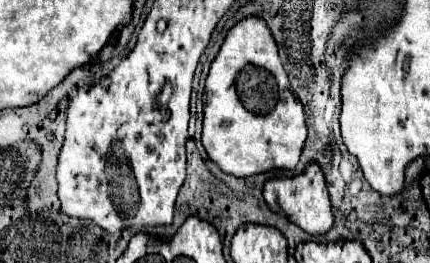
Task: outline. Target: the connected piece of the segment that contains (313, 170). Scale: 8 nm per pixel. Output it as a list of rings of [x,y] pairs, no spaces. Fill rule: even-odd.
[[[315,163],[307,165],[307,169],[301,175],[295,175],[291,179],[281,179],[281,183],[273,183],[273,179],[267,181],[263,187],[263,199],[269,205],[269,209],[283,213],[295,225],[299,225],[303,231],[307,231],[311,235],[327,233],[335,219],[333,207],[331,207],[331,201],[327,195],[327,187],[325,187],[325,177],[321,173],[319,165],[315,165]]]

